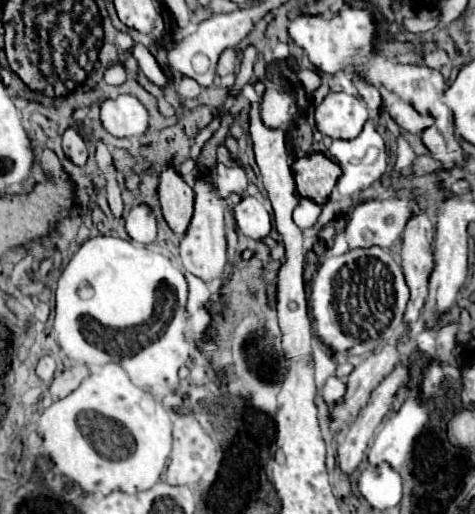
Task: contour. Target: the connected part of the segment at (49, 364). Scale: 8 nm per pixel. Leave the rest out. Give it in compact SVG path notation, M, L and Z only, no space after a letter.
M49 356L41 358L39 364L37 364L37 376L43 378L43 380L49 380L53 376L53 372L55 372L55 360L49 358Z

